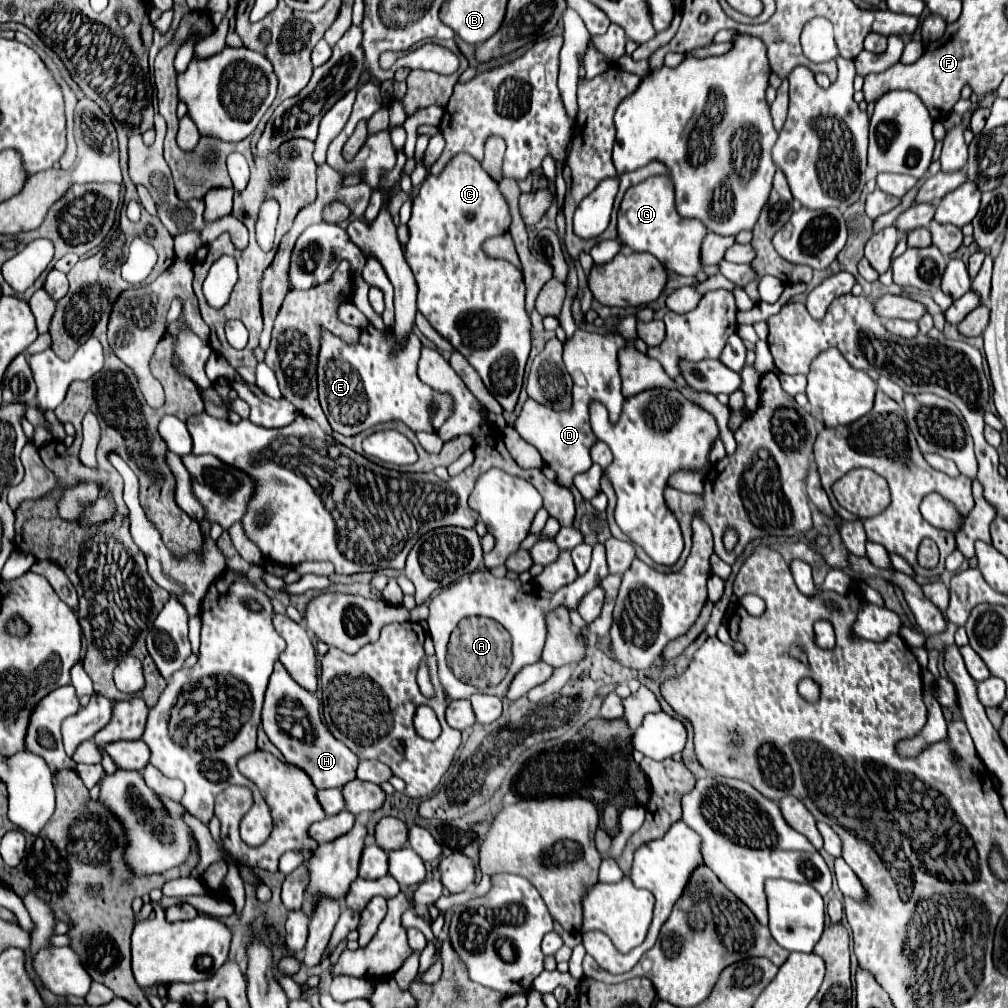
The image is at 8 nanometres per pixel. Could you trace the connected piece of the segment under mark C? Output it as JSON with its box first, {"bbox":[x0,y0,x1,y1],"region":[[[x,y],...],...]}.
{"bbox":[405,155,531,413],"region":[[[455,155],[441,175],[425,179],[407,225],[411,239],[405,259],[419,285],[417,309],[437,325],[437,333],[453,337],[453,349],[473,365],[485,387],[511,413],[531,351],[531,317],[525,309],[521,271],[509,261],[489,259],[481,249],[485,239],[503,235],[511,227],[509,205],[499,183],[471,155]]]}

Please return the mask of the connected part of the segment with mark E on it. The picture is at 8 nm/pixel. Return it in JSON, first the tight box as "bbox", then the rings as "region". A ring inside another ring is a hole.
{"bbox":[317,325,451,435],"region":[[[373,325],[363,329],[359,341],[353,345],[345,343],[343,339],[339,339],[337,335],[333,335],[327,329],[321,331],[321,347],[319,347],[319,357],[317,357],[317,389],[319,389],[319,401],[323,407],[323,413],[327,415],[327,421],[331,423],[333,431],[343,433],[343,435],[357,435],[361,431],[371,429],[377,423],[399,419],[407,427],[411,427],[415,433],[419,433],[419,431],[435,433],[449,419],[451,399],[447,395],[435,391],[433,387],[421,383],[421,379],[417,377],[417,361],[421,357],[421,347],[423,347],[419,337],[415,333],[409,333],[405,343],[407,345],[403,345],[403,349],[399,349],[399,341],[391,329],[379,331]],[[429,403],[437,403],[437,407],[441,411],[437,415],[431,415],[427,411]]]}

